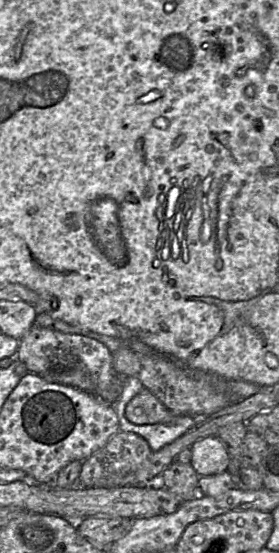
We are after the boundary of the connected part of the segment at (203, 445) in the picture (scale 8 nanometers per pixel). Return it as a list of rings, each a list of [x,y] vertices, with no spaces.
[[[216,436],[195,441],[191,446],[191,454],[191,465],[199,476],[219,474],[229,468],[229,453]]]

